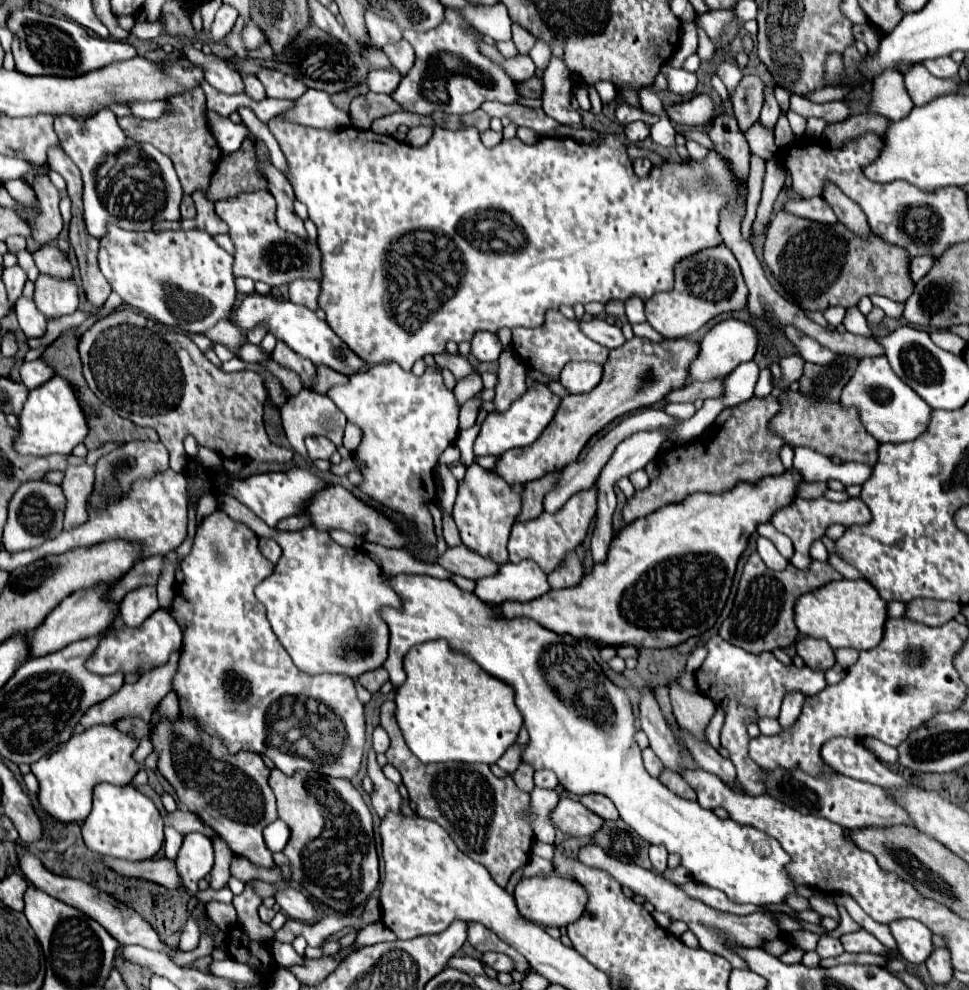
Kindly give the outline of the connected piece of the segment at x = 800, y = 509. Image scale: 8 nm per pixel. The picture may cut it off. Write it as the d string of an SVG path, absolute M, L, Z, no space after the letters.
M796 498L790 506L778 510L776 516L772 516L772 524L776 526L776 530L780 530L782 534L786 534L792 540L794 556L790 558L790 564L800 570L806 570L810 566L810 562L812 562L810 546L812 546L812 542L820 540L826 534L828 526L832 526L832 524L844 524L844 526L868 524L870 520L872 520L872 514L860 498L850 498L846 502L830 502L826 498L818 498L818 500Z

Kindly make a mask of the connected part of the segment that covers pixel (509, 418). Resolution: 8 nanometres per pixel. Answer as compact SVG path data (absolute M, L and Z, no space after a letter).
M540 384L538 388L532 388L524 394L524 398L518 398L510 410L506 412L490 412L480 428L480 434L474 442L474 454L476 456L500 456L510 448L528 446L538 440L542 430L550 424L552 414L556 412L556 406L560 404L560 398L552 394L546 384Z

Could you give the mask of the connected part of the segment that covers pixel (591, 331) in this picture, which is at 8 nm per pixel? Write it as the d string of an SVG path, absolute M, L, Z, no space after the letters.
M592 318L588 322L578 320L578 322L580 322L580 328L584 330L584 334L588 338L592 338L594 342L600 342L608 350L618 348L618 346L622 346L626 342L622 330L616 324L608 324L606 320L600 320L600 318Z

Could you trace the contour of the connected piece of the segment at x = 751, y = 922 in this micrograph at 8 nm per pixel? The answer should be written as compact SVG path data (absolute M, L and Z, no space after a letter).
M588 844L580 850L580 860L586 864L586 866L592 866L592 868L598 868L598 870L604 870L608 872L612 878L616 878L622 886L628 886L632 888L636 894L640 896L646 896L646 900L650 904L654 904L656 910L660 912L668 912L674 920L684 920L688 924L688 928L696 934L698 942L700 942L700 948L708 950L708 952L714 952L718 956L724 956L734 968L748 968L746 962L736 956L734 950L730 950L732 946L736 948L748 948L748 946L754 946L754 948L762 948L764 942L770 942L770 940L776 940L782 930L776 922L776 918L770 914L770 912L754 912L754 914L748 914L748 916L736 916L736 914L726 914L726 912L720 912L720 910L714 910L710 906L706 906L704 902L696 900L696 898L690 898L684 890L680 890L678 886L674 886L672 882L664 880L660 874L652 872L652 870L644 870L636 864L624 864L624 862L618 862L614 858L610 858L608 854L602 852L600 846L596 844Z

